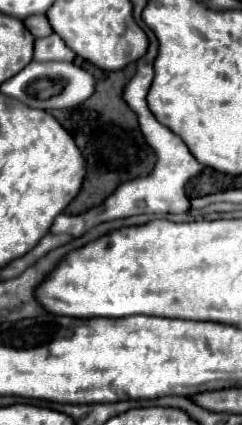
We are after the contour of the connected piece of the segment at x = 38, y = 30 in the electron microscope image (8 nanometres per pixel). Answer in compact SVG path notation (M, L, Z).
M27 16L27 18L23 20L23 24L25 24L25 28L27 28L35 38L43 38L43 36L49 36L49 34L53 32L45 16Z

